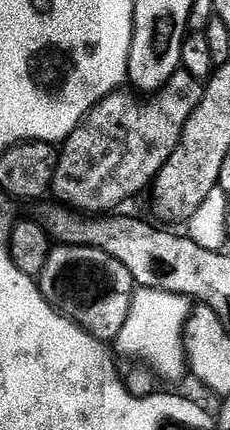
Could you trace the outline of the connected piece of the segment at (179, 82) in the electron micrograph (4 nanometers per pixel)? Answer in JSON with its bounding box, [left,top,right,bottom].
[52,68,196,212]

